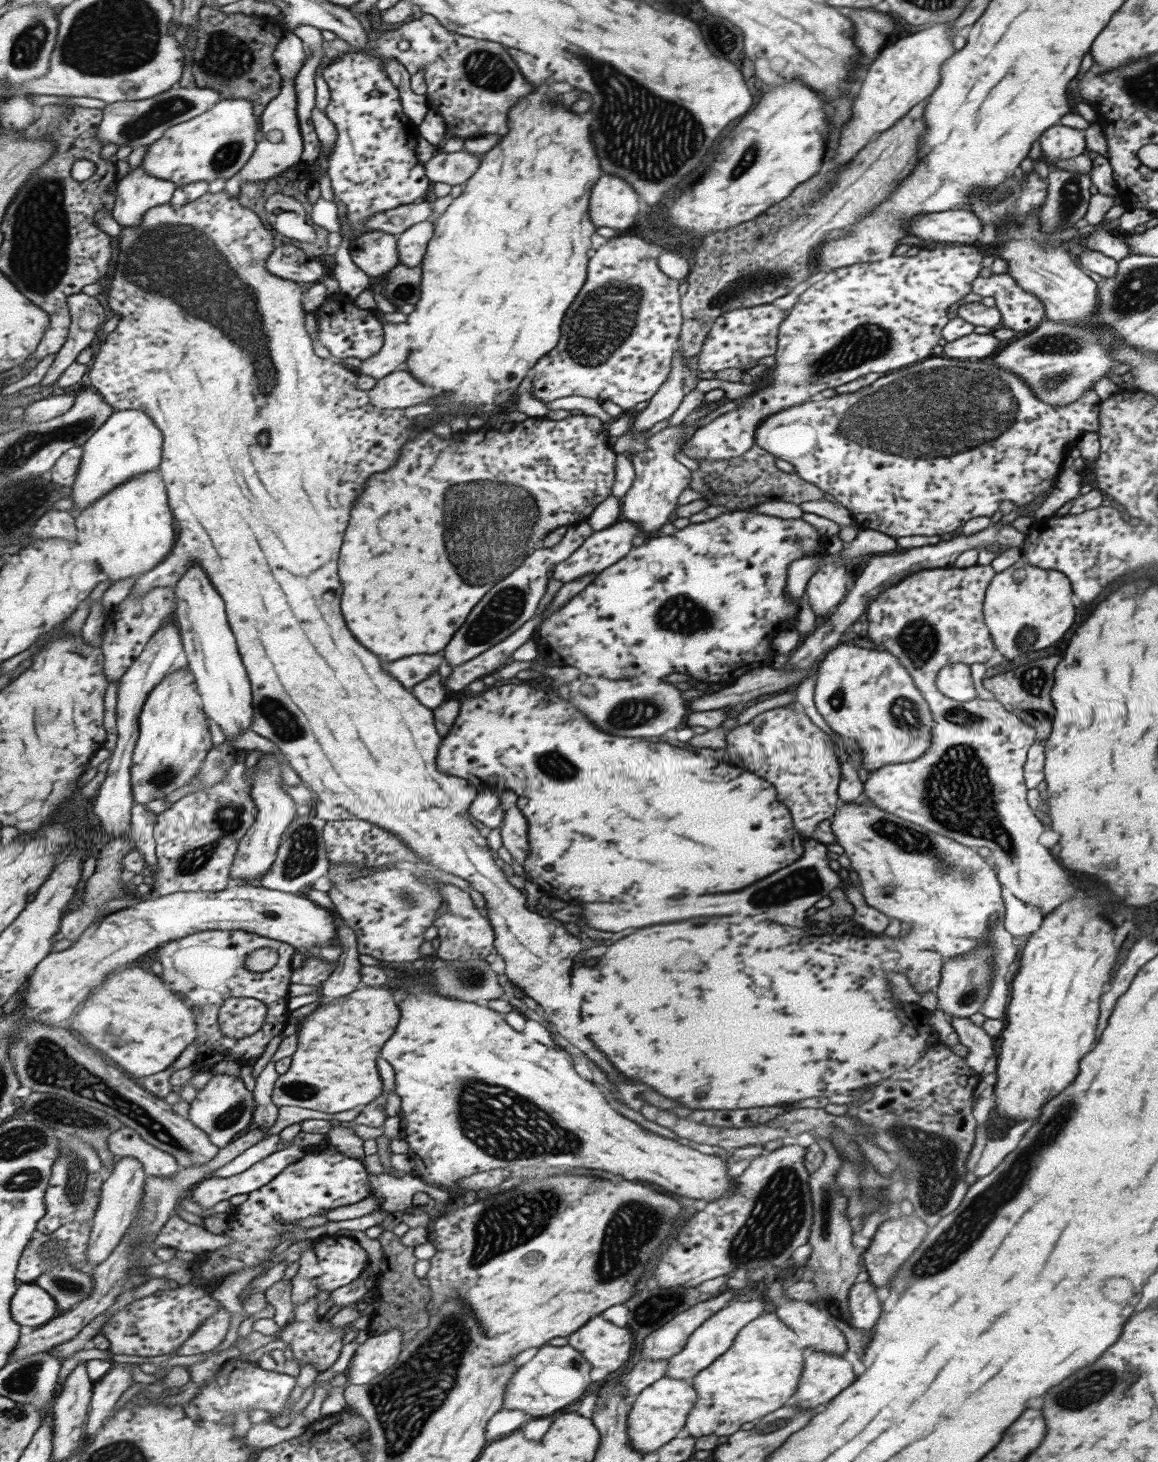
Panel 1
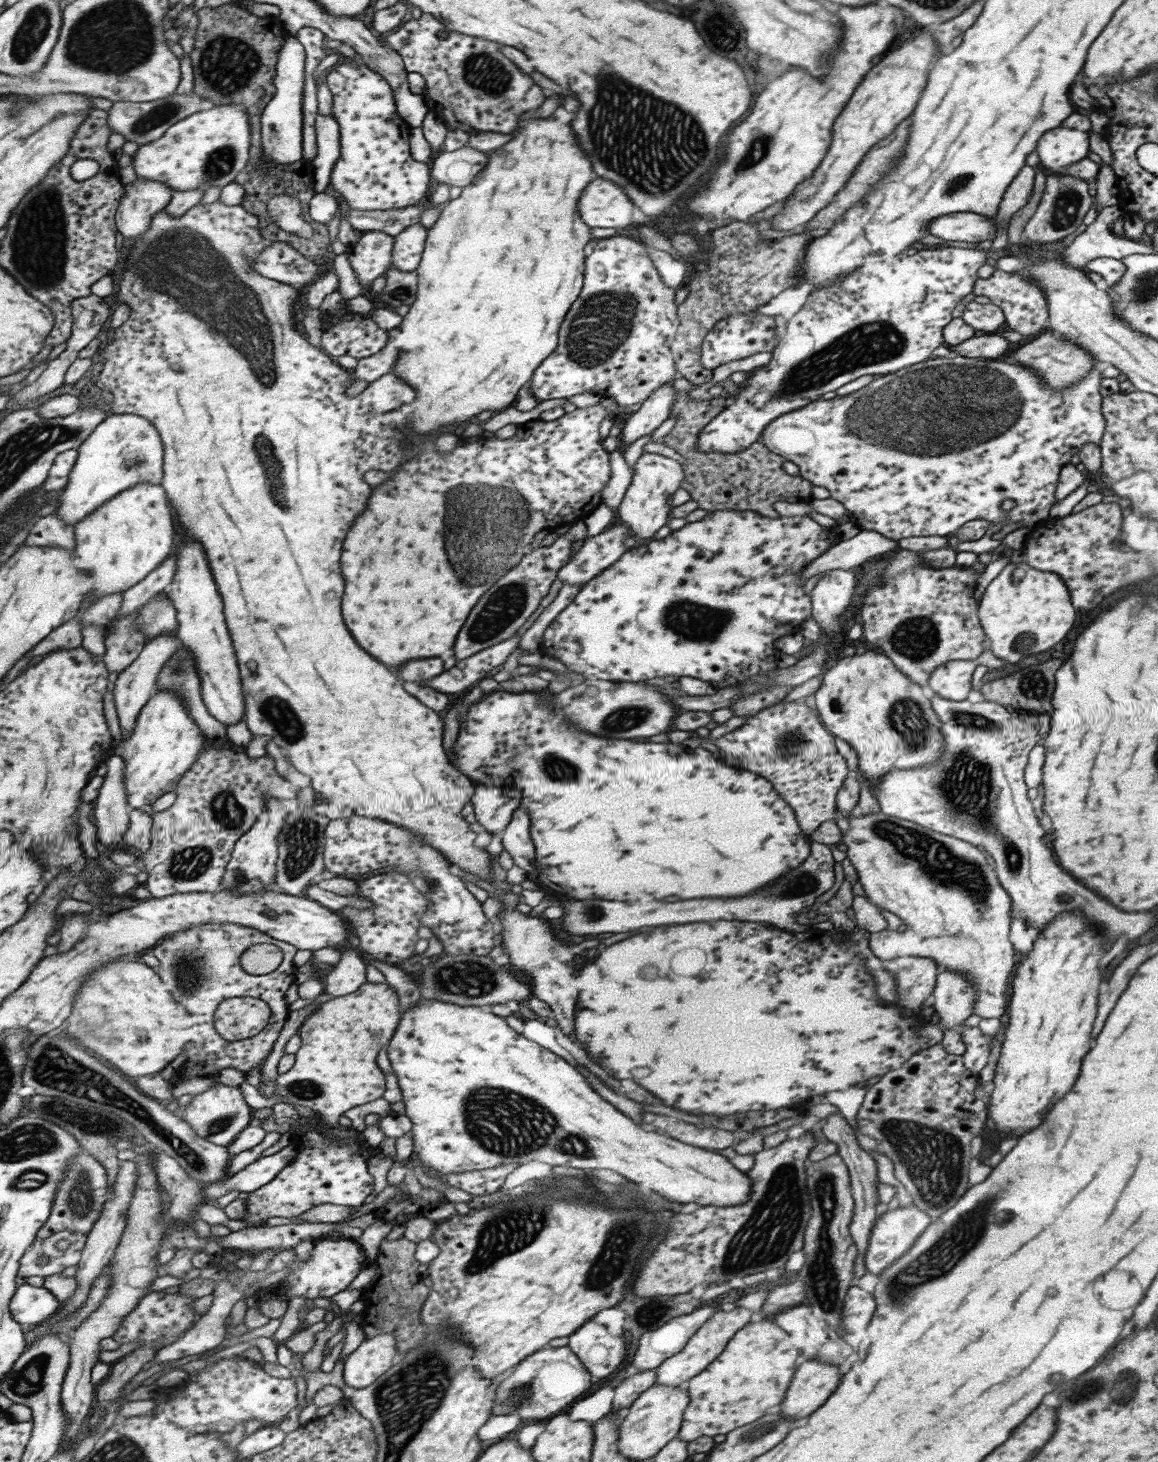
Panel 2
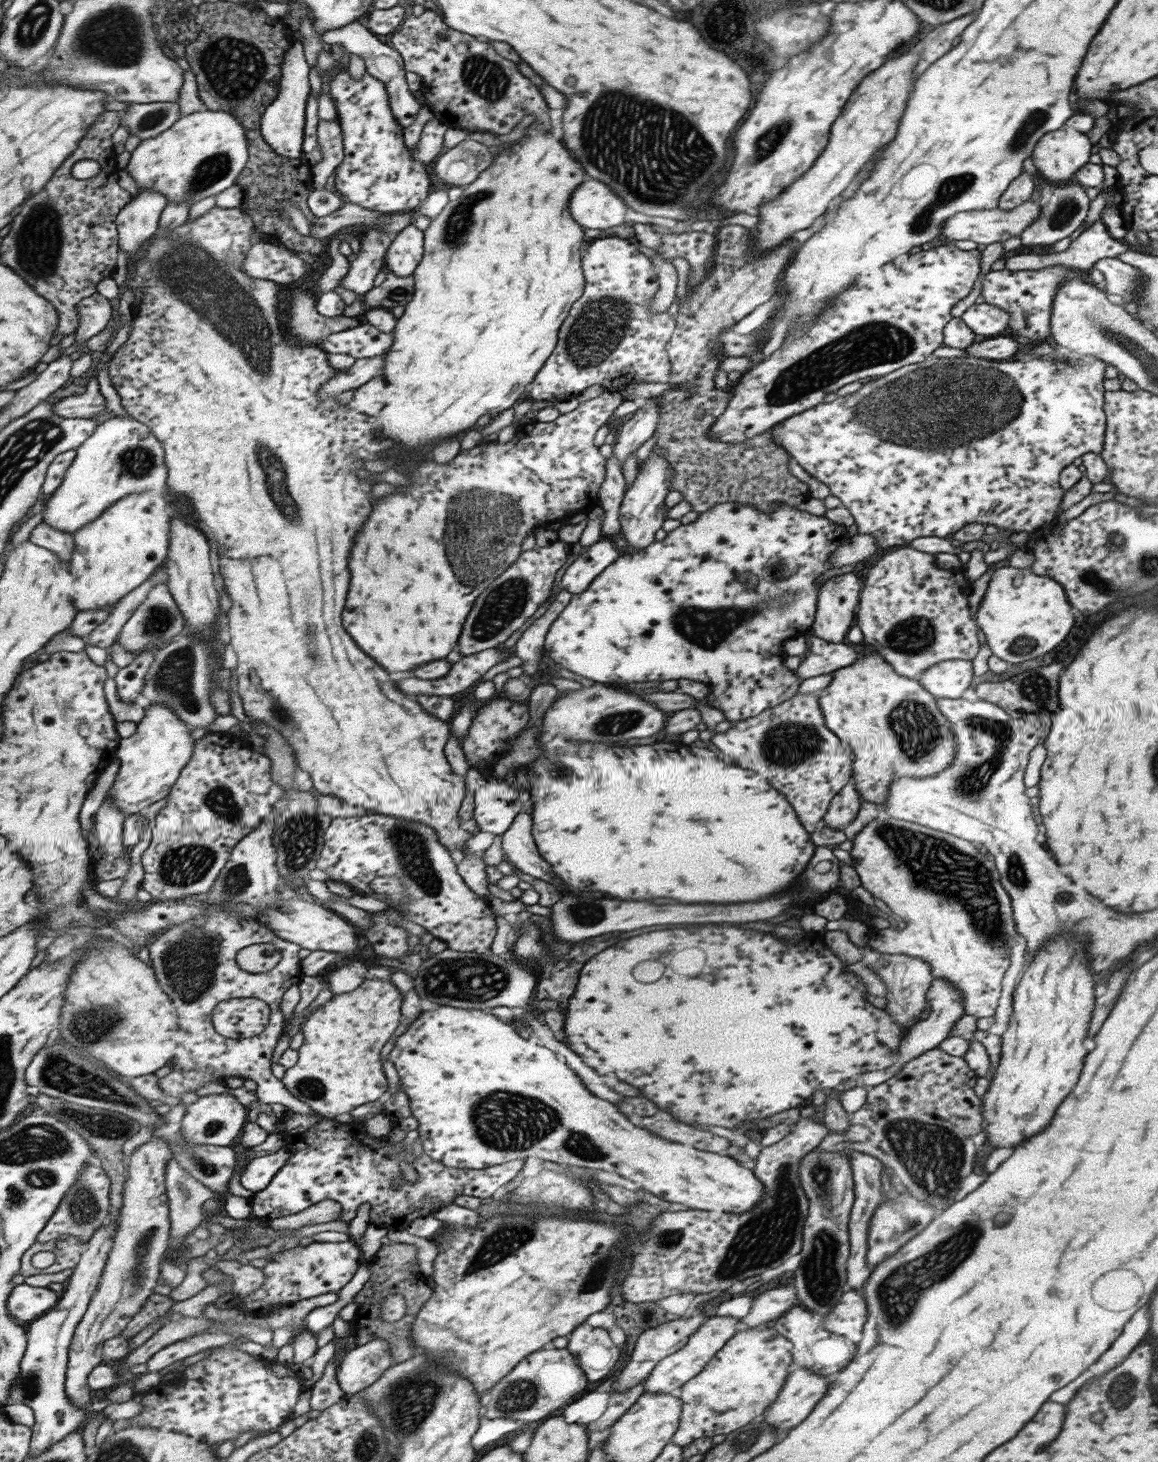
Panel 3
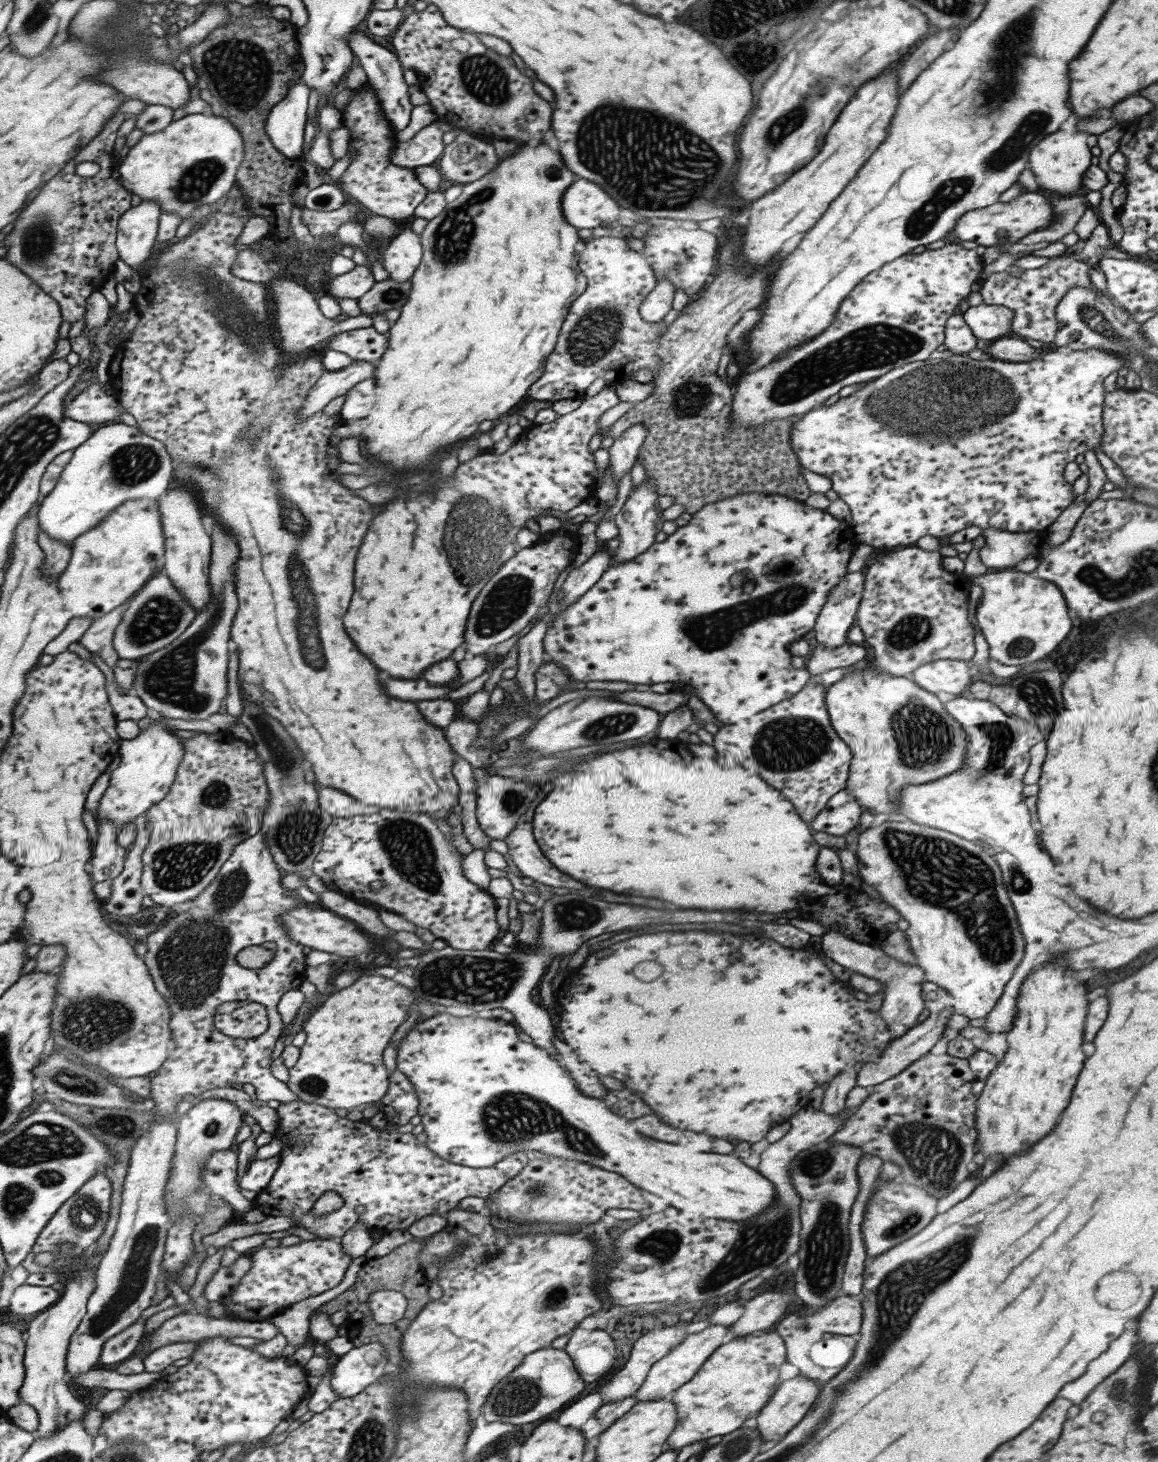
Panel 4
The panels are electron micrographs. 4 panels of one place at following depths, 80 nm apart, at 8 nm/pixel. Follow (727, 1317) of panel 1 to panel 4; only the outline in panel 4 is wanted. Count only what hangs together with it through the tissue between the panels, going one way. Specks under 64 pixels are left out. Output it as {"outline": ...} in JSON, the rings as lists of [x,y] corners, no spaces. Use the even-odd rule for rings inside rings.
{"outline":[[[710,1324],[705,1329],[694,1334],[688,1334],[671,1352],[656,1360],[646,1373],[644,1381],[634,1392],[636,1402],[652,1401],[662,1399],[669,1392],[677,1390],[685,1384],[702,1366],[707,1357],[723,1343],[726,1343],[733,1336],[729,1332],[728,1326]]]}

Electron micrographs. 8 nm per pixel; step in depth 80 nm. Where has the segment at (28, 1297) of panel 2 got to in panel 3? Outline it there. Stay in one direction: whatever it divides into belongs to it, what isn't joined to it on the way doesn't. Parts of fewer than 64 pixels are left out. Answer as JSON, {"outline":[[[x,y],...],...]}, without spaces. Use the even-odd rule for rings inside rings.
{"outline":[[[21,1283],[14,1287],[10,1295],[9,1309],[13,1318],[31,1324],[41,1318],[60,1301],[60,1294],[47,1287],[29,1286]]]}

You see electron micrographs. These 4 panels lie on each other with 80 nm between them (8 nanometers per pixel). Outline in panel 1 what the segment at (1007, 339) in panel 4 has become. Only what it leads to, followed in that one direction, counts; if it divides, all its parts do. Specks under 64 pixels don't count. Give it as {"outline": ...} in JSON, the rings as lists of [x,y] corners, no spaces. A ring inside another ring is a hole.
{"outline":[[[970,332],[965,336],[946,342],[942,346],[941,355],[947,358],[963,360],[980,360],[991,357],[1001,348],[1001,342],[990,332],[976,334]]]}

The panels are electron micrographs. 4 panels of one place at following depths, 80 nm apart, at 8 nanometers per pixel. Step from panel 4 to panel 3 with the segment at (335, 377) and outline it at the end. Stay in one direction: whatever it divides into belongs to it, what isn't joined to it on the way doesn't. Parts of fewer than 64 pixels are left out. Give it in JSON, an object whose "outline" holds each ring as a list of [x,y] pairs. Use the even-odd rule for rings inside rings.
{"outline":[[[385,354],[373,356],[373,358],[356,358],[355,364],[343,371],[338,371],[338,375],[330,382],[324,384],[320,390],[320,397],[335,397],[337,394],[348,391],[349,389],[357,389],[370,381],[373,377],[381,373],[385,365]]]}

